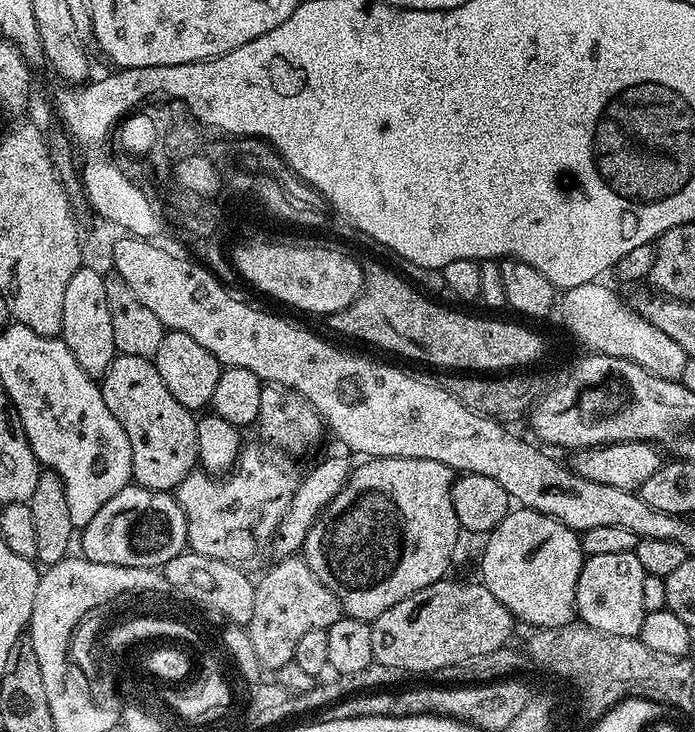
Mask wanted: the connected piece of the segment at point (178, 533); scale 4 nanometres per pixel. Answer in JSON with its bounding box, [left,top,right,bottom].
[78,482,188,569]

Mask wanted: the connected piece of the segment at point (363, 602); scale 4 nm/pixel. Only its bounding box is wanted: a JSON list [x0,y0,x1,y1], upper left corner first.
[302,456,462,622]

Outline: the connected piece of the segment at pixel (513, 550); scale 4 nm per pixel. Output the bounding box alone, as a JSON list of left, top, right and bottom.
[479,506,586,630]

